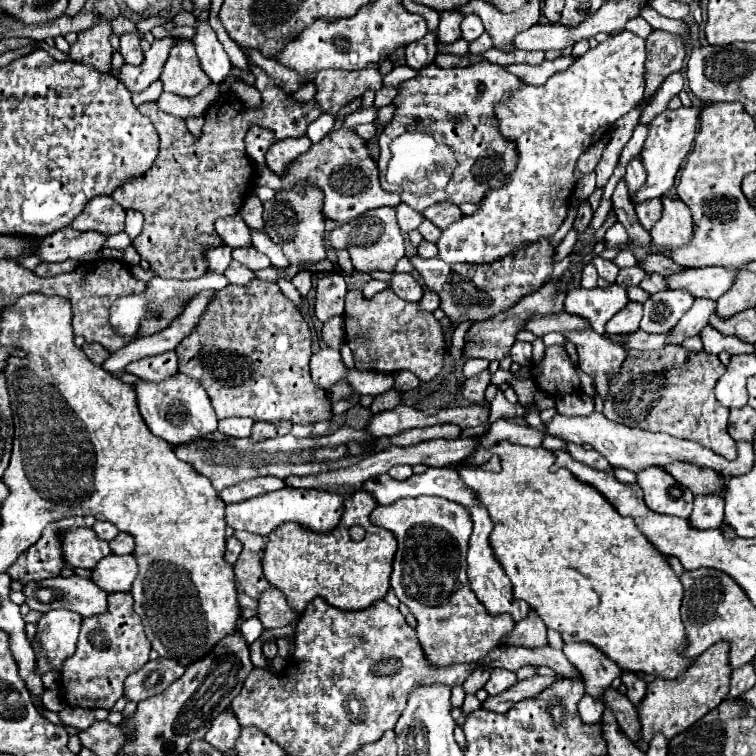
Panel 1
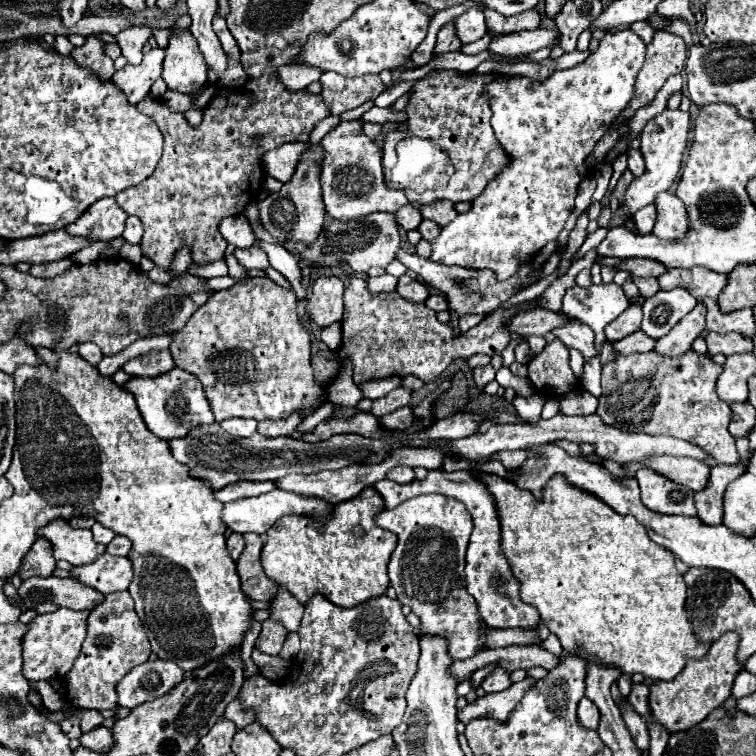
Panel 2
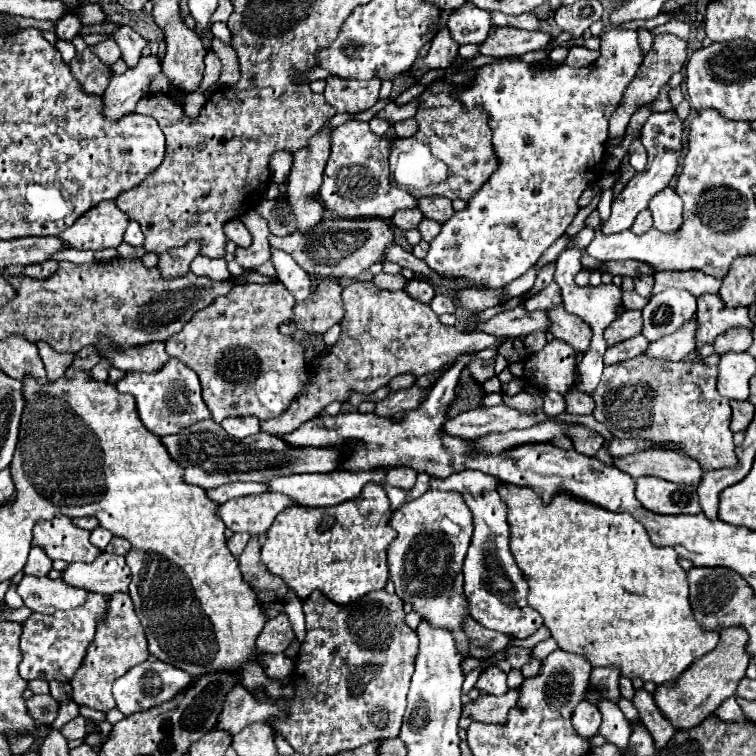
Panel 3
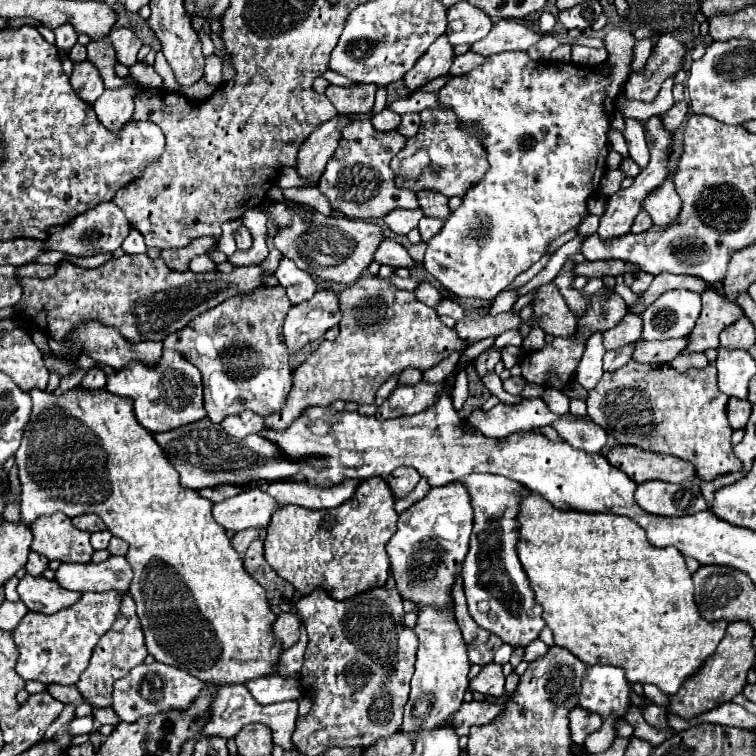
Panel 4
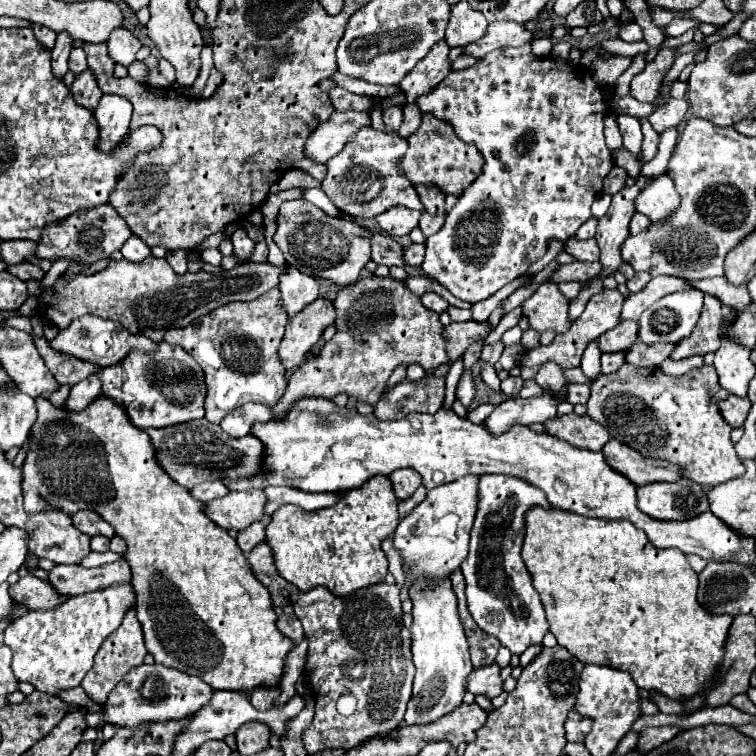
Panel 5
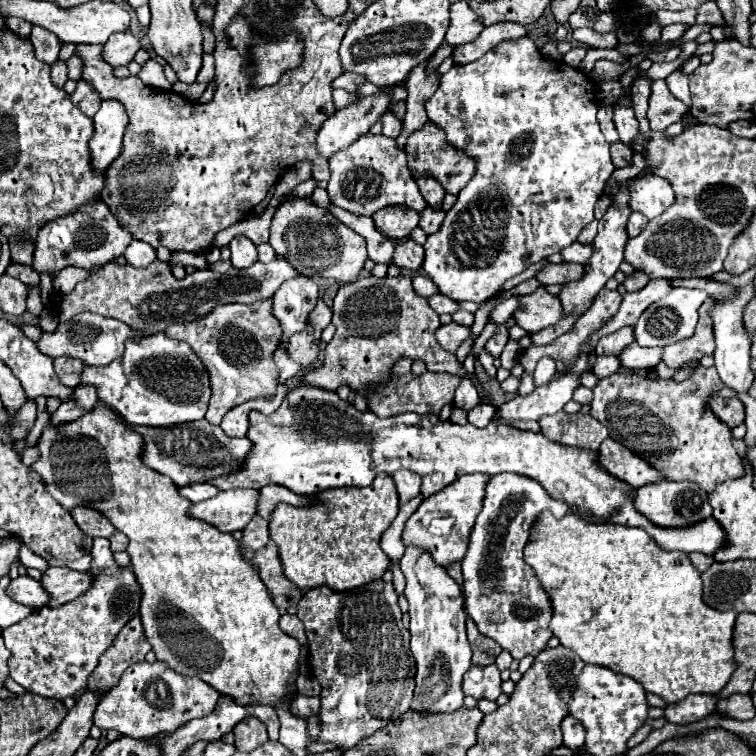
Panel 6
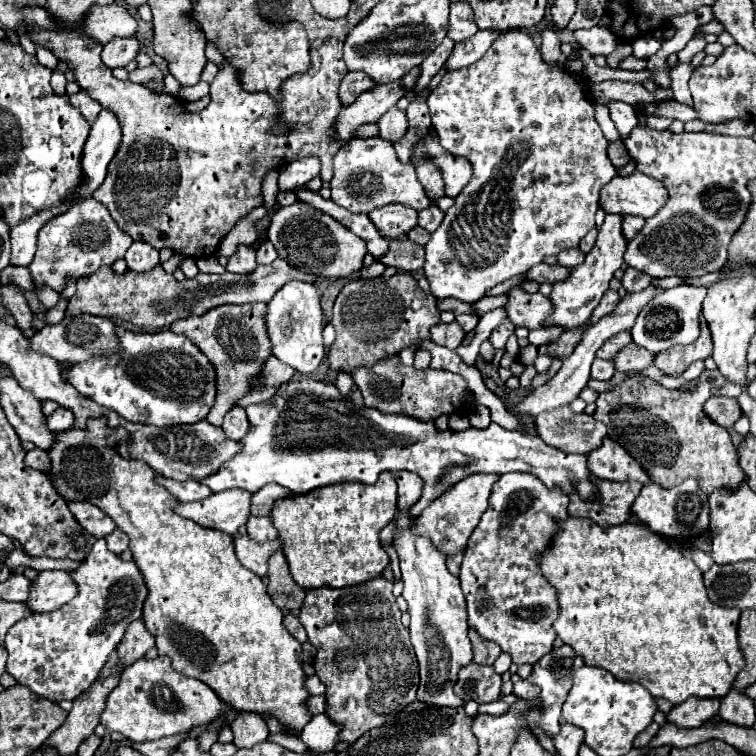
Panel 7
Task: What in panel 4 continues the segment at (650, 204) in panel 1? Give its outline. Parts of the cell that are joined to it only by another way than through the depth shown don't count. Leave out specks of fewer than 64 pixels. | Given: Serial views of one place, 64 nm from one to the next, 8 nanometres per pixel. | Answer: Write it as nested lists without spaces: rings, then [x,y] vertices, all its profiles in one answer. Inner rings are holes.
[[[642,210],[642,212],[634,218],[634,224],[632,224],[632,234],[642,234],[642,232],[646,232],[650,226],[652,226],[652,220],[650,220],[648,212],[644,212],[644,210]]]

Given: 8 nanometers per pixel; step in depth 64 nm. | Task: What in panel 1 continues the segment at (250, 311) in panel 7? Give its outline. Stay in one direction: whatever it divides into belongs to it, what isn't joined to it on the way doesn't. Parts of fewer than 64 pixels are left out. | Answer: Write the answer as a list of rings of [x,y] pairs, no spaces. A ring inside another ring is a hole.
[[[252,278],[248,284],[244,286],[238,286],[238,284],[228,284],[224,290],[218,290],[212,300],[208,302],[204,314],[200,316],[198,324],[194,326],[194,330],[174,348],[176,356],[178,356],[178,370],[182,374],[188,374],[192,378],[196,378],[204,390],[208,392],[210,396],[210,402],[216,410],[216,416],[218,420],[222,418],[228,418],[228,416],[248,416],[252,420],[266,420],[266,422],[278,422],[278,420],[290,420],[294,424],[310,424],[310,422],[322,422],[322,420],[330,420],[334,422],[334,416],[330,412],[330,400],[326,396],[326,390],[320,390],[316,384],[312,384],[312,378],[310,378],[310,356],[312,356],[312,350],[310,350],[310,344],[312,344],[312,338],[310,338],[310,328],[308,324],[304,322],[304,318],[300,316],[298,308],[294,302],[290,302],[282,290],[278,288],[276,282],[268,282],[268,280],[258,280],[258,278]]]

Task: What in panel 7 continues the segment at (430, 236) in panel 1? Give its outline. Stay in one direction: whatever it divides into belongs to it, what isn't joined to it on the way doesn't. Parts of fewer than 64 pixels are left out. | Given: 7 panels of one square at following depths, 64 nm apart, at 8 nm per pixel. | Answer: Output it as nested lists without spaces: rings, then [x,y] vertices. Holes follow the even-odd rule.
[[[430,204],[426,210],[418,212],[418,226],[422,226],[432,234],[442,224],[442,218],[444,218],[444,212],[436,204]]]

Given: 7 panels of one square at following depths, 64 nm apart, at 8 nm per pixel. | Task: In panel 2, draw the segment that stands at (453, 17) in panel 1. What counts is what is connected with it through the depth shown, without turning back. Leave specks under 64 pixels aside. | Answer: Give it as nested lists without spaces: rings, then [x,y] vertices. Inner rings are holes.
[[[452,22],[444,24],[442,30],[438,32],[438,40],[436,40],[436,46],[434,46],[434,56],[446,54],[446,52],[456,52],[460,48],[462,48],[462,44],[460,44],[458,36],[454,34],[454,24]]]

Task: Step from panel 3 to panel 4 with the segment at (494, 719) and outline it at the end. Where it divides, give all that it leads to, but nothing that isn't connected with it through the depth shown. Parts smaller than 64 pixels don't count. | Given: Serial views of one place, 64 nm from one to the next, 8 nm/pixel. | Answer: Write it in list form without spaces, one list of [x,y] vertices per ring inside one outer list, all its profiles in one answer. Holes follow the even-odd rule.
[[[476,700],[464,702],[460,706],[460,712],[456,712],[456,716],[452,716],[452,726],[456,728],[458,736],[468,736],[472,726],[490,724],[500,714],[502,708],[504,708],[504,704],[498,706],[498,704],[492,704],[488,700],[484,700],[484,702],[476,702]]]

